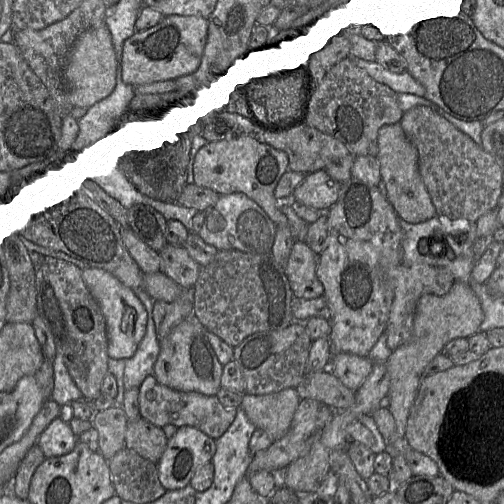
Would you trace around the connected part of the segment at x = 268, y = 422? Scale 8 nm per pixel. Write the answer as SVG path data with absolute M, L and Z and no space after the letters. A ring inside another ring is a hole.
M296 388L266 395L244 393L240 408L256 428L278 440L287 433L300 401Z

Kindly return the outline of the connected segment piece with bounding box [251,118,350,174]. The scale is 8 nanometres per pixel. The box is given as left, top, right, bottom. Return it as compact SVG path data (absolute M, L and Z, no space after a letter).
M306 118L300 119L282 127L266 127L256 125L254 126L254 135L251 136L261 143L268 144L277 150L285 152L288 157L288 169L304 174L324 169L332 158L339 158L350 154L349 149L341 141L333 136L317 130L314 127L309 126L306 123Z

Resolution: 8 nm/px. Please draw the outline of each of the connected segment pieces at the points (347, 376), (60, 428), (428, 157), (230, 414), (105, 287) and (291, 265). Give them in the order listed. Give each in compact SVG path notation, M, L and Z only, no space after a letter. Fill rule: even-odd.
M341 352L333 355L329 370L349 389L356 391L373 370L368 356Z
M56 418L41 433L37 446L46 458L54 458L72 452L77 442L78 438L73 433L69 422Z
M417 105L405 111L400 125L407 138L417 149L419 172L437 214L446 215L451 219L477 220L480 216L497 207L503 192L503 159L484 151L470 136L428 106Z
M153 374L148 375L139 387L140 417L163 428L173 425L194 427L212 439L221 437L236 416L236 409L227 409L221 405L217 396L208 396L198 392L183 392L160 384Z
M82 269L81 277L104 316L108 356L112 359L132 357L146 332L147 312L141 300L131 288L125 286L119 279L103 269Z
M297 240L293 244L285 266L285 275L295 298L314 299L323 295L324 287L316 275L319 259L320 256L303 240Z

